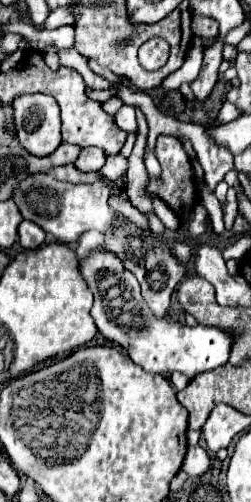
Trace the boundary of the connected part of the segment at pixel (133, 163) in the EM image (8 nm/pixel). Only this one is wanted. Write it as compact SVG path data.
M135 107L138 134L131 155L129 156L129 168L127 171L128 192L130 201L142 214L152 214L154 208L151 198L146 192L149 176L144 165L144 150L148 134L148 125L142 111Z

